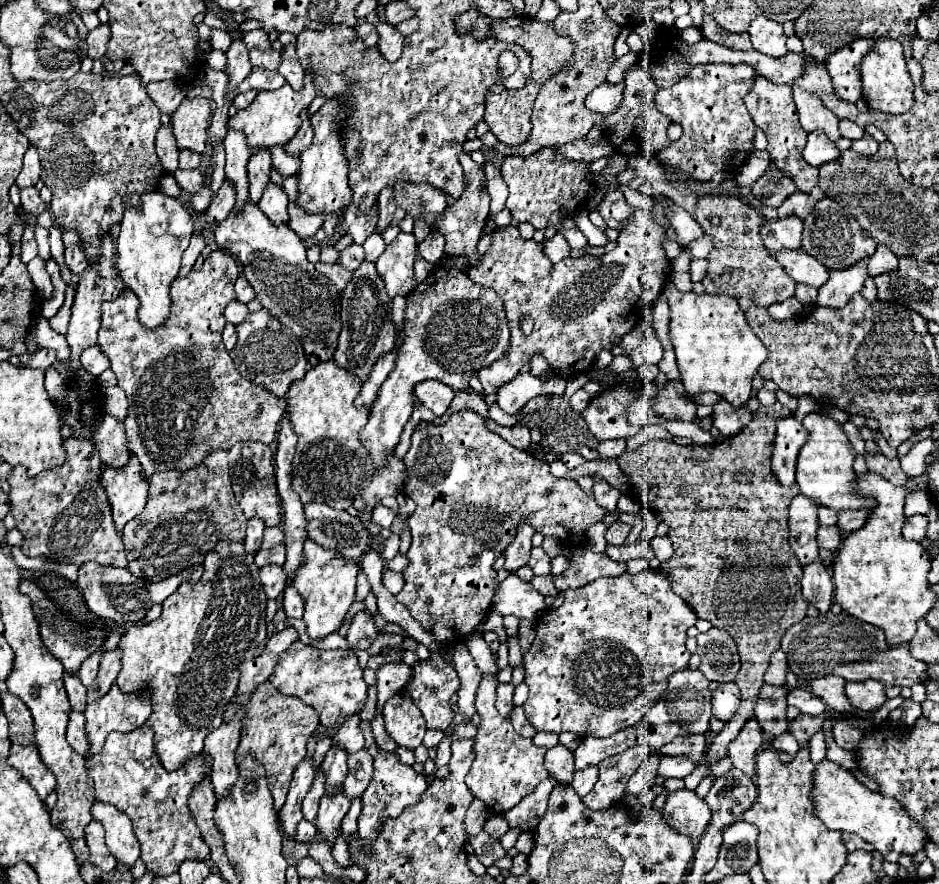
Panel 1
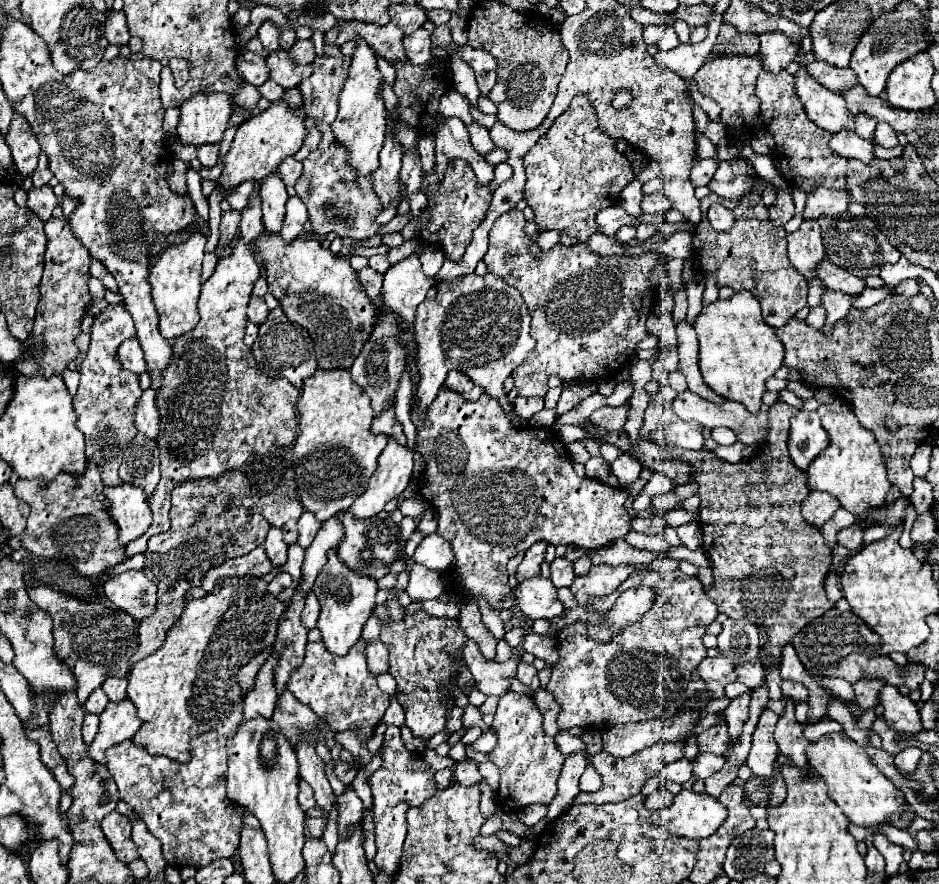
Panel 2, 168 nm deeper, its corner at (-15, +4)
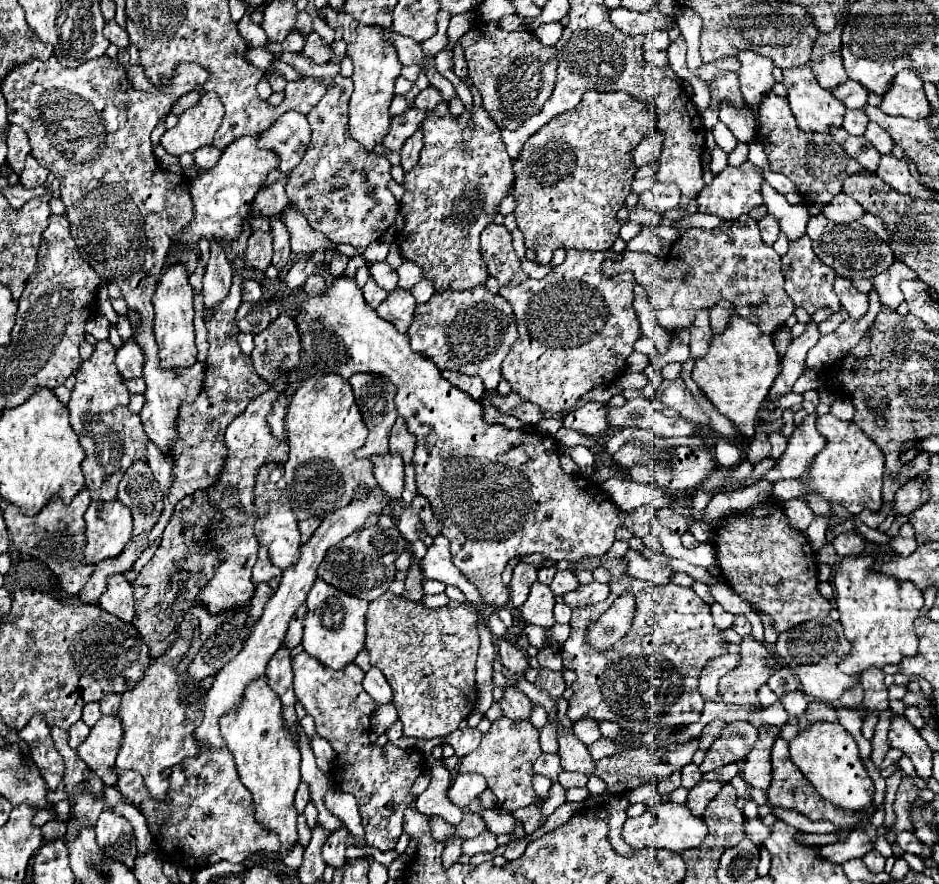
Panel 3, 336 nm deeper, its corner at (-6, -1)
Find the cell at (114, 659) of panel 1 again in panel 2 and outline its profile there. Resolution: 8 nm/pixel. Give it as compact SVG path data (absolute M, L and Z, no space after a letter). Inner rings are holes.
M243 470L227 472L219 476L219 480L199 478L175 484L171 492L171 528L165 534L153 536L145 552L143 572L151 582L157 584L159 598L155 614L143 618L137 626L139 648L135 648L135 654L131 656L129 670L135 662L155 652L163 644L167 628L183 612L183 596L191 588L191 584L193 588L199 586L203 572L223 564L225 558L245 556L253 548L261 546L265 542L267 530L269 524L253 502L251 486Z

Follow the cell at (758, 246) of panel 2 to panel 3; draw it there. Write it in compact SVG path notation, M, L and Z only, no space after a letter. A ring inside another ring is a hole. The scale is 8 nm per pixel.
M748 215L736 219L732 229L720 235L712 235L704 229L688 229L672 243L666 263L650 253L624 251L624 257L614 261L614 269L618 269L618 273L632 271L642 285L648 281L652 309L660 327L670 333L688 329L694 323L696 311L712 309L720 299L730 301L738 317L748 319L768 335L784 327L786 317L794 313L794 303L782 287L780 255L760 239L758 223Z

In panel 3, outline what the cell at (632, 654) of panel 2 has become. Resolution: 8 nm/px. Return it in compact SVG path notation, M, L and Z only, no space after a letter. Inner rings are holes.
M622 557L602 561L602 566L612 575L608 599L594 607L572 609L572 633L562 647L564 667L576 673L574 697L568 703L568 719L606 719L632 733L698 721L704 707L704 699L698 691L702 669L710 659L728 655L728 641L722 637L722 631L716 629L710 605L706 605L692 589L678 587L674 583L654 587L648 581L626 575L623 566L626 562ZM624 591L632 591L636 595L636 627L630 627L630 631L606 651L592 651L584 641L588 623L592 619L600 619Z

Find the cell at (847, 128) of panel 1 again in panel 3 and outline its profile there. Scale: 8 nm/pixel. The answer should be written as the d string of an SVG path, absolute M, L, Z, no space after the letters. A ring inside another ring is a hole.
M854 109L854 111L846 111L844 115L844 129L850 135L864 135L868 125L868 117L862 109Z

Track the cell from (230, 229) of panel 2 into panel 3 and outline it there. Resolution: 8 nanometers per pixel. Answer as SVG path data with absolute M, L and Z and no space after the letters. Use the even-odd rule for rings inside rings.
M212 241L210 245L212 255L204 273L204 319L210 319L210 313L214 313L214 305L222 303L222 297L226 297L226 293L230 293L230 285L232 285L232 265L228 263L220 241Z

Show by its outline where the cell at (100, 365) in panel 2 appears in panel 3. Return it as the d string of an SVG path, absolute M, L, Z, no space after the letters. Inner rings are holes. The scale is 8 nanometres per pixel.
M98 341L90 359L82 361L76 371L76 385L68 401L70 425L74 427L80 445L86 451L82 471L86 477L86 489L94 501L116 501L118 483L124 471L134 461L146 461L146 433L142 429L140 415L132 415L128 409L130 393L114 365L116 349L110 341Z

